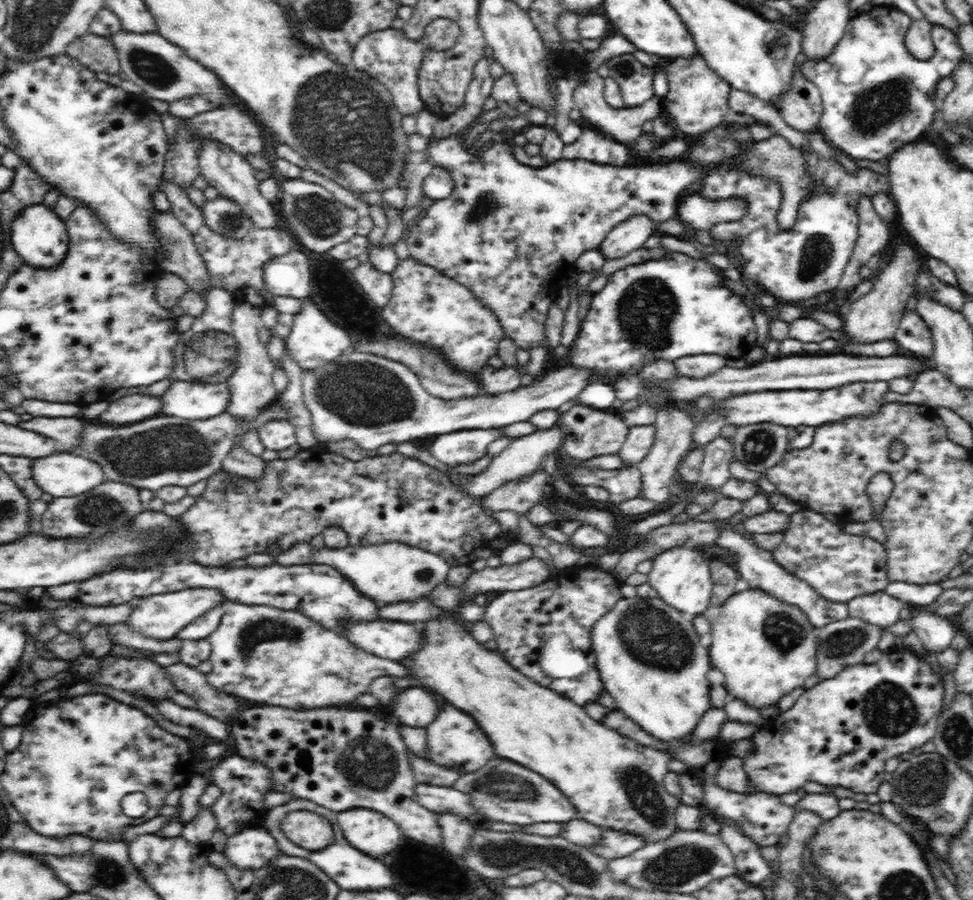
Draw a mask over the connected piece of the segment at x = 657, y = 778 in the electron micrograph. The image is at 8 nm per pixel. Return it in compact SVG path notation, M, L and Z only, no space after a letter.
M448 616L424 622L424 646L402 659L402 664L414 670L414 678L424 684L425 689L432 688L446 702L468 712L486 732L498 756L526 766L554 782L553 785L564 794L570 794L580 819L584 818L604 829L642 835L646 838L646 844L668 838L676 829L680 829L675 821L675 808L682 800L667 793L662 784L668 772L668 762L674 760L670 752L660 752L660 749L642 745L633 738L621 735L613 727L592 720L583 706L574 704L572 699L564 698L550 688L542 688L512 668L504 655L488 650L480 641L476 642L474 634L460 622Z

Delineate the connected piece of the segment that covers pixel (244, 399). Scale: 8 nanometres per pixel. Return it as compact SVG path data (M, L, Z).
M238 301L232 309L233 336L237 342L237 368L230 376L230 402L226 410L238 418L254 418L266 406L278 400L280 393L274 388L272 378L276 366L268 354L267 347L260 341L258 328L263 326L261 307Z

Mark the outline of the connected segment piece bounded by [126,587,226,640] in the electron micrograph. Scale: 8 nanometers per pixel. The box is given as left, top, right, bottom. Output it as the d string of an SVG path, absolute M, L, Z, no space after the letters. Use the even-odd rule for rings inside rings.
M185 588L176 592L167 592L159 595L150 595L141 599L136 608L133 608L130 621L126 626L135 632L158 640L176 637L182 628L196 620L212 607L223 604L226 595L214 588Z

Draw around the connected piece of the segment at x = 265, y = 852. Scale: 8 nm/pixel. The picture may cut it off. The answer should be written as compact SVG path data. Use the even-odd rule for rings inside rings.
M252 827L228 837L223 853L242 870L258 870L278 858L276 854L280 854L281 850L266 829Z

